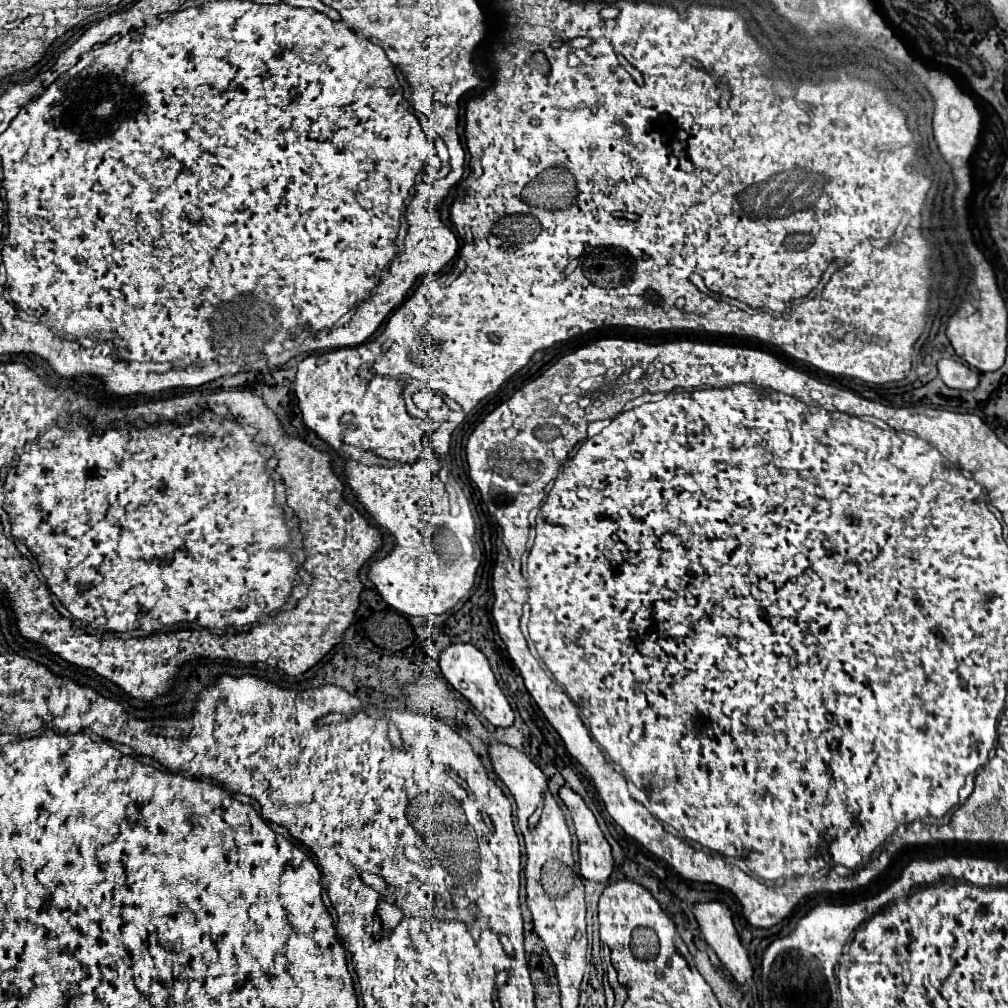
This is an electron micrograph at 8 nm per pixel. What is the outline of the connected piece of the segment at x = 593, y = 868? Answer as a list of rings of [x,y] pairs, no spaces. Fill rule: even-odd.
[[[562,786],[558,796],[566,804],[574,820],[578,836],[578,852],[580,852],[580,874],[588,880],[604,882],[614,868],[614,860],[610,844],[606,842],[594,814],[572,788]]]

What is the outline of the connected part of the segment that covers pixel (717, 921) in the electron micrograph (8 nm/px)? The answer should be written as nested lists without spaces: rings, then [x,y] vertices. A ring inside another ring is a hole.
[[[720,900],[696,902],[692,904],[692,912],[698,920],[706,944],[716,952],[722,966],[732,974],[732,978],[738,984],[744,984],[752,976],[752,964],[740,944],[728,906]]]

